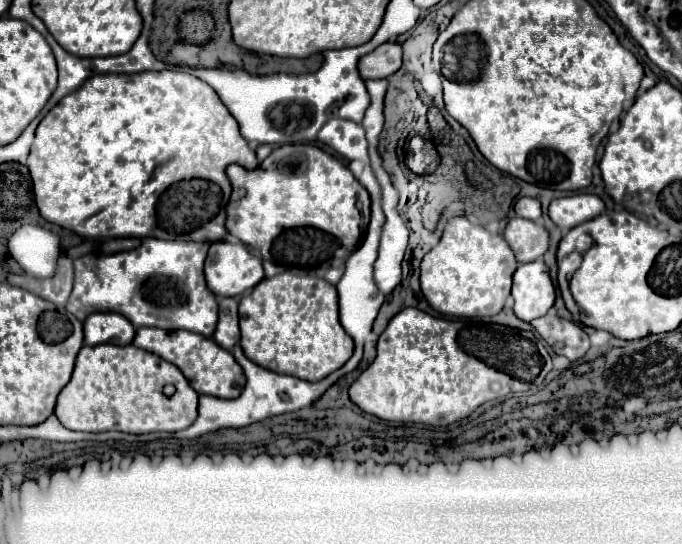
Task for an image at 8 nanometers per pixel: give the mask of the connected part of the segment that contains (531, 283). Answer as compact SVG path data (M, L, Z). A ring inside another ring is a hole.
M542 260L518 266L512 284L516 300L514 312L520 320L534 320L544 316L556 302L556 290L550 280L548 266Z

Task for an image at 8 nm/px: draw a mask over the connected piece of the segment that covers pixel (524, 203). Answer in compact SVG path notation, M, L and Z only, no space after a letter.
M520 198L516 204L514 204L514 212L522 218L528 218L528 220L534 220L538 222L542 212L540 212L540 202L536 198Z

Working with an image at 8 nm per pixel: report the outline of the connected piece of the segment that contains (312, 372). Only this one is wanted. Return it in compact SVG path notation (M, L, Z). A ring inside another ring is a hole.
M288 272L264 278L250 294L240 300L240 346L244 354L262 368L290 374L308 382L318 382L344 366L354 352L354 340L346 334L338 320L338 294L332 284L322 278L308 276L306 272Z

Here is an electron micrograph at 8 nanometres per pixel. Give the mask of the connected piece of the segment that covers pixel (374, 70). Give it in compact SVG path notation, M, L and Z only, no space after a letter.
M384 42L374 52L358 60L358 74L368 78L388 78L402 66L402 46L396 42Z

